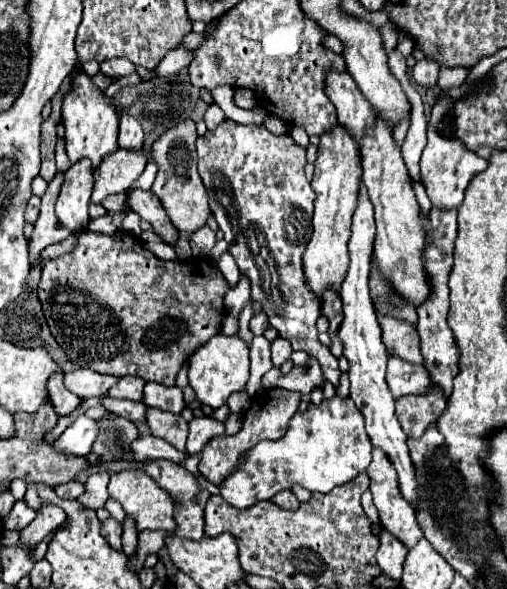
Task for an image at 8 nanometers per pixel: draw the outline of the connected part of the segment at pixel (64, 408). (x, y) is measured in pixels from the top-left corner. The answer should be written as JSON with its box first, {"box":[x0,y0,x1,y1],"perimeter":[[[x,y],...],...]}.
{"box":[48,373,82,417],"perimeter":[[[54,373],[54,375],[50,377],[50,381],[48,381],[50,401],[54,403],[54,409],[58,411],[58,417],[70,415],[70,413],[74,413],[74,411],[82,405],[82,401],[80,401],[74,393],[66,391],[66,387],[64,387],[64,383],[62,383],[62,377],[64,377],[62,373]]]}

